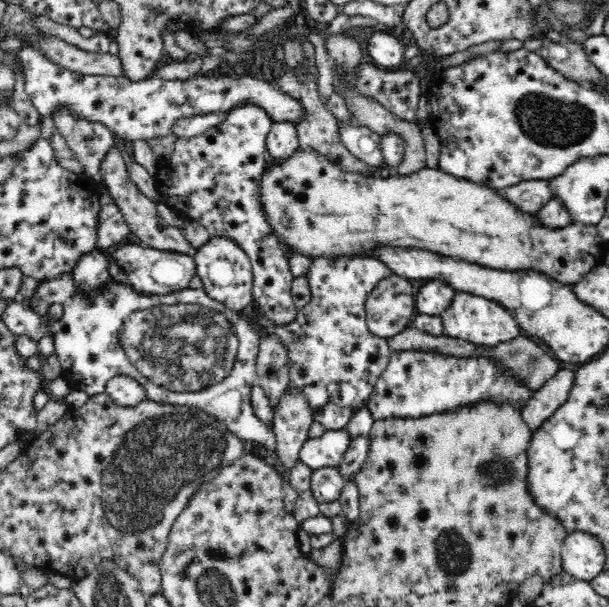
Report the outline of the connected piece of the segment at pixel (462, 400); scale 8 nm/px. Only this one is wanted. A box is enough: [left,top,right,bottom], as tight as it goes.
[366,350,531,421]

